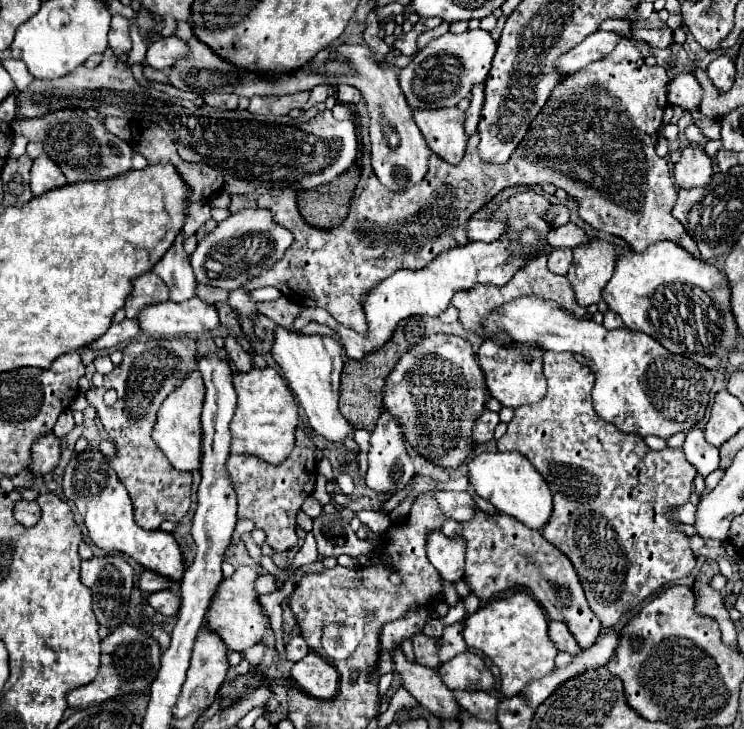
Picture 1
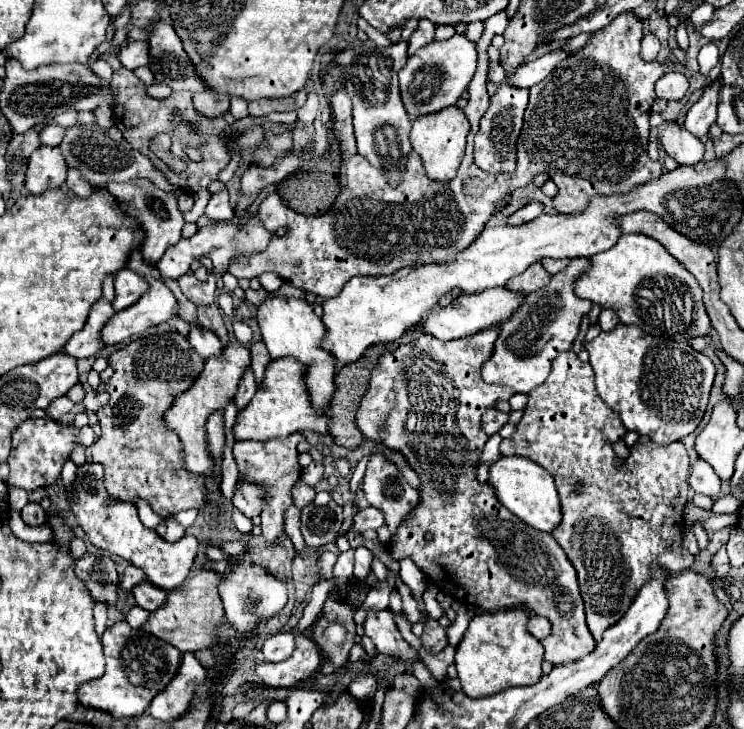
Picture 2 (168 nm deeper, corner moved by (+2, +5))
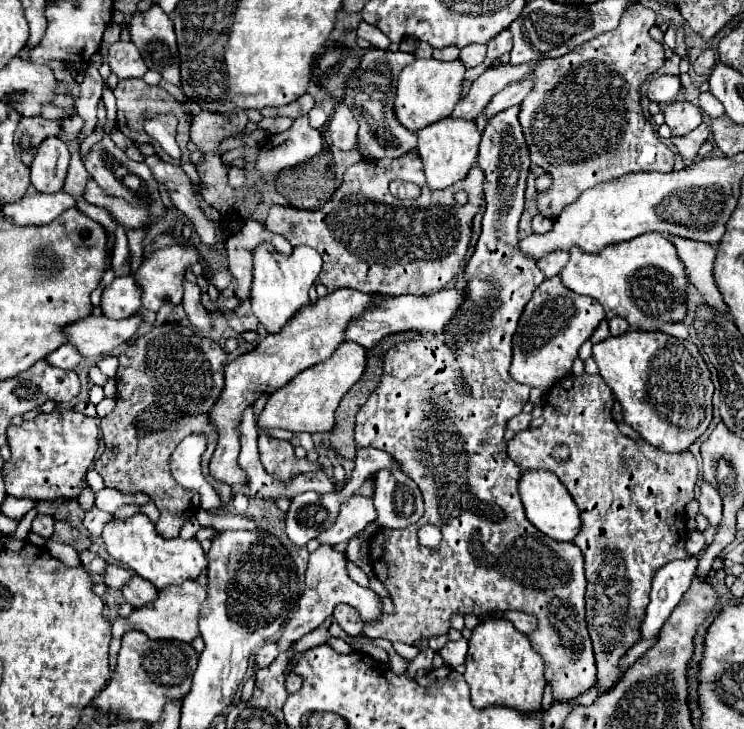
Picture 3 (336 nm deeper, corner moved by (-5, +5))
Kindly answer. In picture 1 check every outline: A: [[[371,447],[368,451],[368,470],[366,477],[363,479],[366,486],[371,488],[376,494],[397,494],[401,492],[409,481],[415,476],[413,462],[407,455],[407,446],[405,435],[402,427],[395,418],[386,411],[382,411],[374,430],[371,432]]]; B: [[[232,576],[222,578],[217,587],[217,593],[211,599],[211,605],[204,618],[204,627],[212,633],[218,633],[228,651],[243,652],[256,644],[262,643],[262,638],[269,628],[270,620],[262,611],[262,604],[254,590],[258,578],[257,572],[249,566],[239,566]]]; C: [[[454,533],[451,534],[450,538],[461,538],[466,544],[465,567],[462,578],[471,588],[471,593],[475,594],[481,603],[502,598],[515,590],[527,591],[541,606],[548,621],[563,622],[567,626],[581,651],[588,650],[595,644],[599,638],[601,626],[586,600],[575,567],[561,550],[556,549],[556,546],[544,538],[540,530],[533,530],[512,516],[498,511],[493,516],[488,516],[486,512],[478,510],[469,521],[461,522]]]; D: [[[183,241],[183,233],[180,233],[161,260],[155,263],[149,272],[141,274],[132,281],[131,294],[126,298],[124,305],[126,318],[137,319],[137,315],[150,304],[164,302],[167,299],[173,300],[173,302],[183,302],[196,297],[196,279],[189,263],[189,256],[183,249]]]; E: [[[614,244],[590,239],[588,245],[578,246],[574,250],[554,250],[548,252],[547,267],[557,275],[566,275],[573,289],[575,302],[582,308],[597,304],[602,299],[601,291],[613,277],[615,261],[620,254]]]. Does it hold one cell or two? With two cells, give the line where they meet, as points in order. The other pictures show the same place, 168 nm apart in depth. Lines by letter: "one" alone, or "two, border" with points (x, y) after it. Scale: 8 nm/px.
A: one
B: one
C: one
D: two, border (149, 271), (152, 271), (164, 283), (168, 290), (169, 298)
E: two, border (572, 250), (571, 264), (566, 274)

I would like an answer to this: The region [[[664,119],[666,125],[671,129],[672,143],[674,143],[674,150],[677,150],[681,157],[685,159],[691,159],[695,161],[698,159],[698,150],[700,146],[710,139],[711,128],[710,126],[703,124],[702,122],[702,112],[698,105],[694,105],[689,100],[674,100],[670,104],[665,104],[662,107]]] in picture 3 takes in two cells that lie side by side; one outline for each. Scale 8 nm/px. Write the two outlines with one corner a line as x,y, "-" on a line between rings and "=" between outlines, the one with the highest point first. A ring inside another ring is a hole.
689,100
671,101
670,104
663,105
662,111
665,123
672,131
672,136
685,135
703,124
699,106
=
700,124
696,129
690,133
685,133
681,136
671,136
672,143
674,143
674,150
677,150
681,157
695,161
698,159
698,150
700,146
709,140
711,136
711,128
706,124

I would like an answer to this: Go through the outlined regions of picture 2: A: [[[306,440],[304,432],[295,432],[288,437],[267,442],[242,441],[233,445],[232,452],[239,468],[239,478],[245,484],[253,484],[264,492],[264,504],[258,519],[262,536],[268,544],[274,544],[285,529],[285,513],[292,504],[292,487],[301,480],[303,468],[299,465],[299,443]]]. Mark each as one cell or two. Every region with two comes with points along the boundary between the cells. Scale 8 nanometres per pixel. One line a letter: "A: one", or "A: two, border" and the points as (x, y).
A: one

